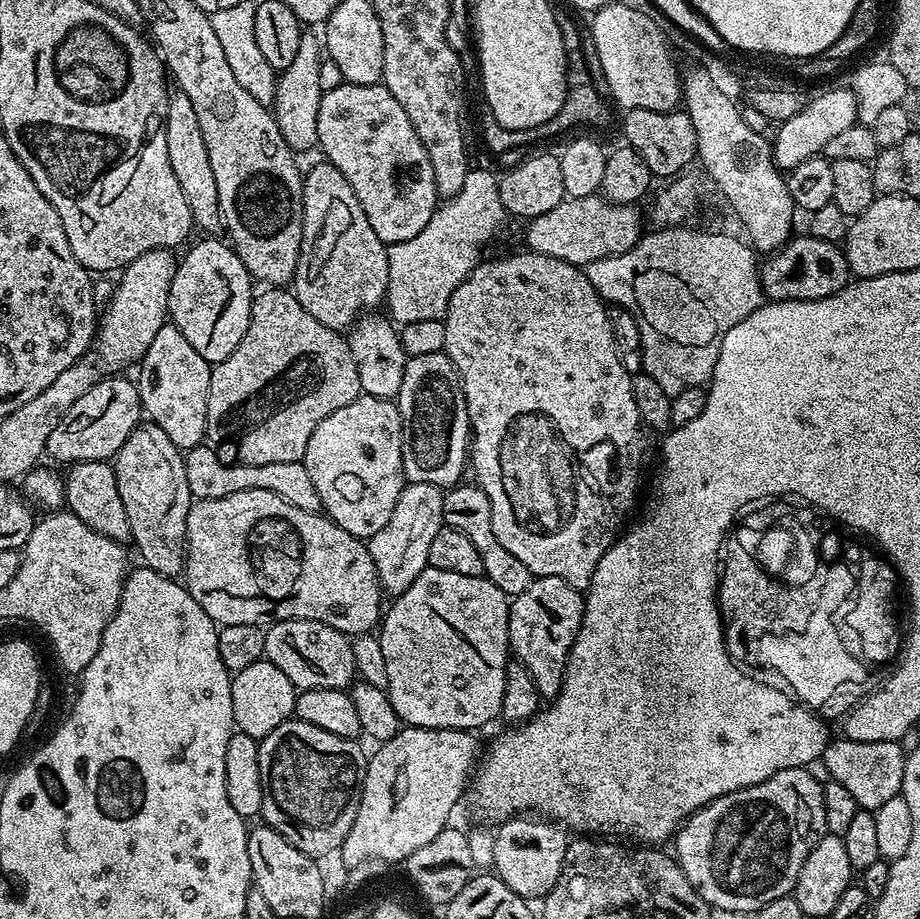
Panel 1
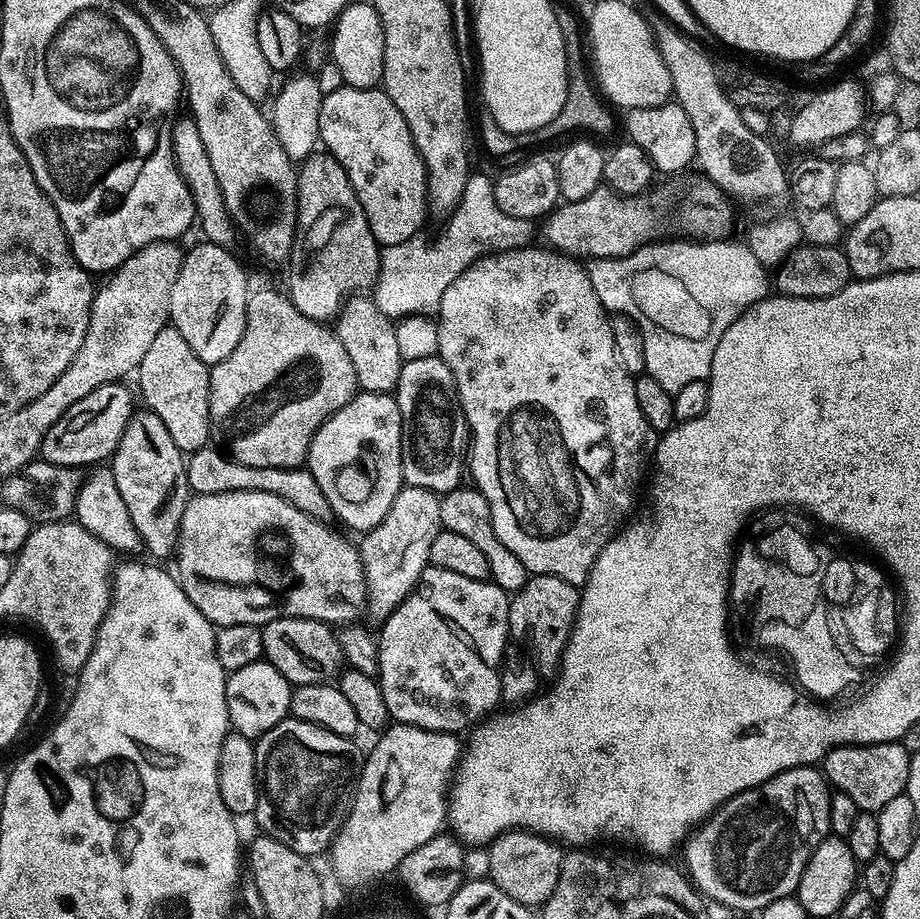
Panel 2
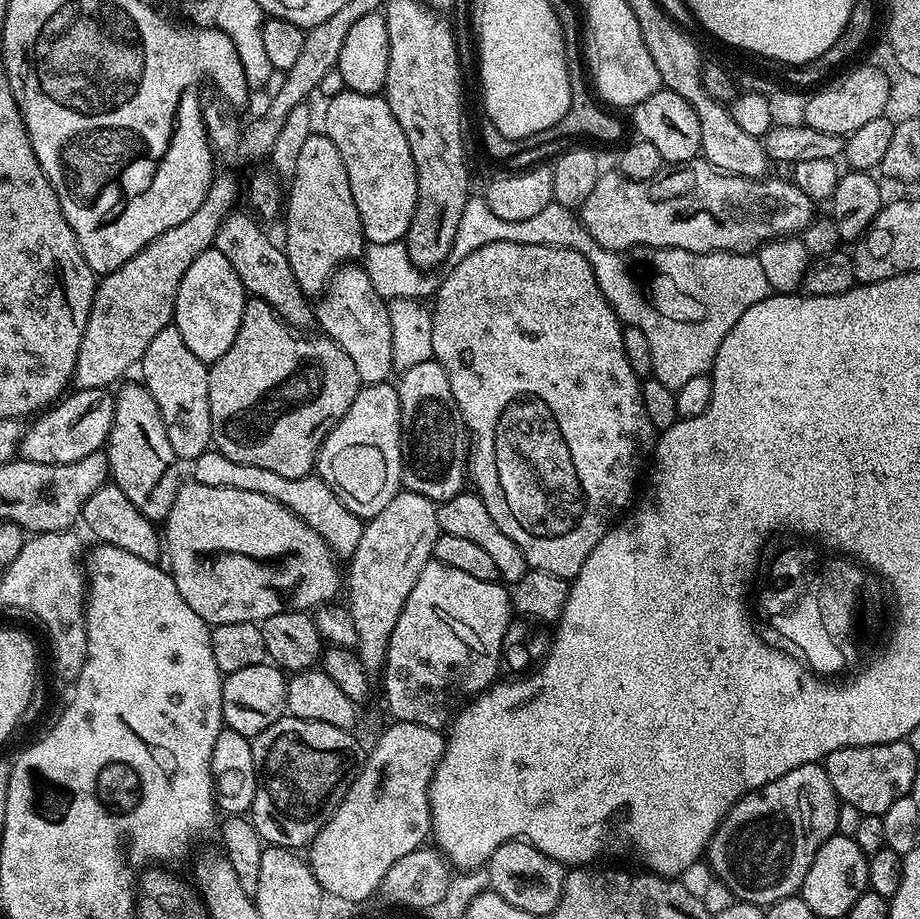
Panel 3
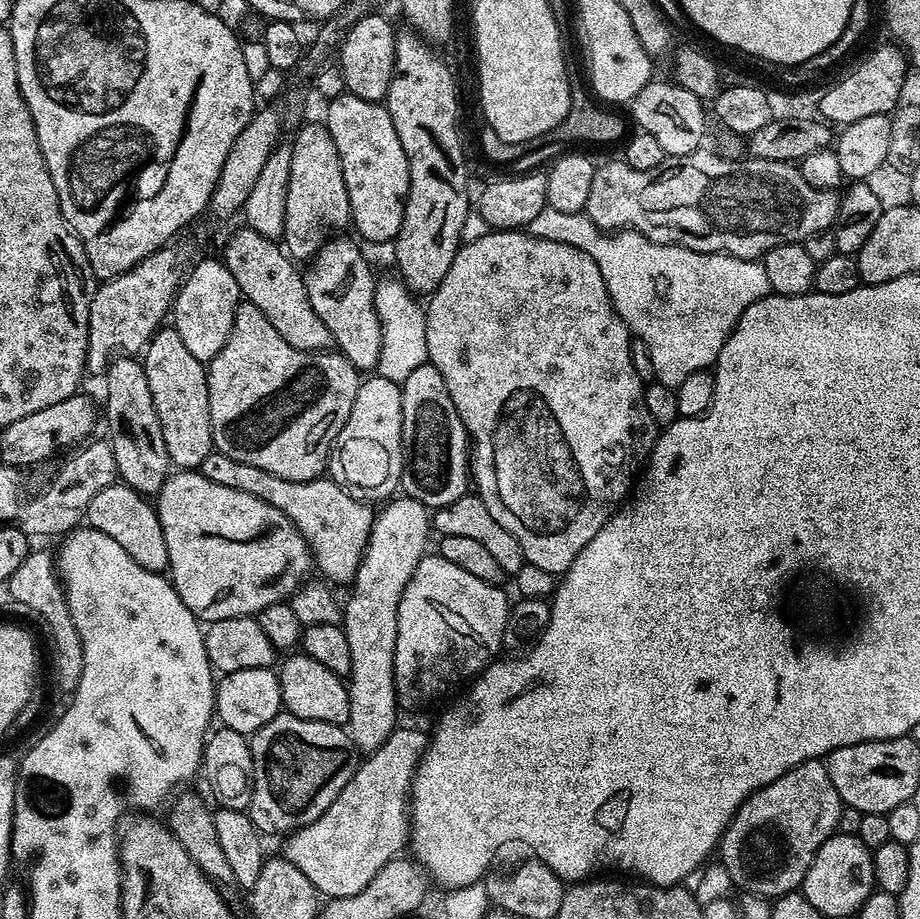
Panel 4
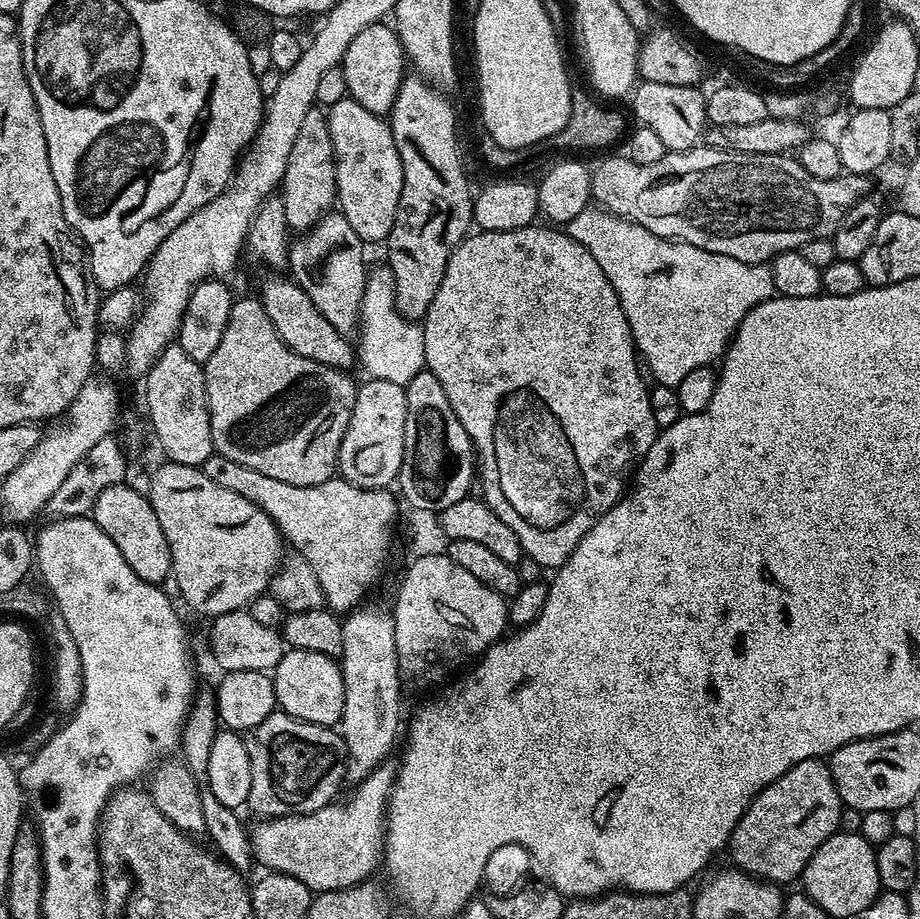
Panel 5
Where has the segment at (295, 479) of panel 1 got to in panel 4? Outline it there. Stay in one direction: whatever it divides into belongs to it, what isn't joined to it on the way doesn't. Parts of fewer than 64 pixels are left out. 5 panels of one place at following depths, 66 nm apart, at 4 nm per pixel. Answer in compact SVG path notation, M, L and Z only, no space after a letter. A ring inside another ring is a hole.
M215 450L206 454L198 470L203 476L210 478L210 482L218 482L218 486L230 486L234 490L254 494L254 498L262 498L262 502L282 510L282 514L286 514L286 518L308 543L308 551L312 554L315 567L318 572L320 568L319 575L325 581L333 585L348 586L356 579L364 547L368 545L370 538L374 512L373 509L368 509L371 507L365 501L357 500L337 481L337 485L329 478L310 482L286 482L286 478L266 474L266 470L258 470L258 466L249 466L246 462L234 462L234 458Z

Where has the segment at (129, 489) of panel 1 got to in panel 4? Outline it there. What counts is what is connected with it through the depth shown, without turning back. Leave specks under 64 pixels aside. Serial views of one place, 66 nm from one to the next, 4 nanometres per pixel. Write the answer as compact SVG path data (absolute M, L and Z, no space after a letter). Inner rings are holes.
M117 356L104 373L102 383L102 412L108 415L106 436L114 450L114 462L118 462L116 475L141 496L155 497L169 478L170 461L166 442L162 442L162 426L158 422L158 410L154 410L154 398L150 394L150 382L143 363L131 356Z

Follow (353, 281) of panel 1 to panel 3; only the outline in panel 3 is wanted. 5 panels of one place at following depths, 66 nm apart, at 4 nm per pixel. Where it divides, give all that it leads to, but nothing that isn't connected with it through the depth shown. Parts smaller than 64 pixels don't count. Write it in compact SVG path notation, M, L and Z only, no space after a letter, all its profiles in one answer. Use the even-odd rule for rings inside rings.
M313 134L306 138L290 183L292 189L286 192L286 207L282 212L282 247L294 278L298 278L298 286L309 297L316 298L339 268L363 257L366 241L362 222L358 218L358 206L354 206L354 194L350 194L350 178L346 178L342 154L338 154L338 146L328 136Z

